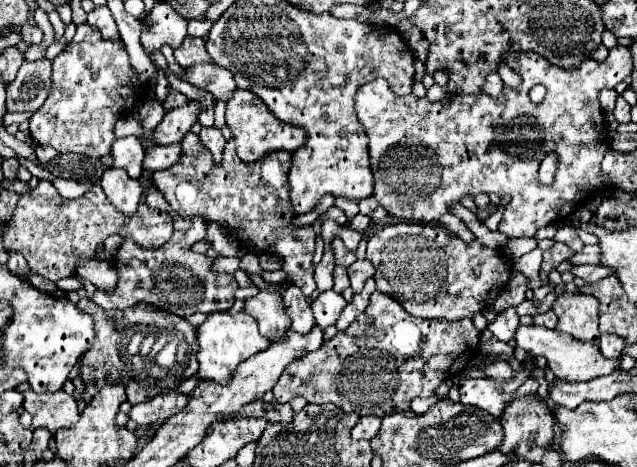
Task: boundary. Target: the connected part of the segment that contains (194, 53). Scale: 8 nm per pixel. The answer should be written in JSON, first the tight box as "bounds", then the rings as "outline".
{"bounds":[174,36,210,68],"outline":[[[186,36],[180,50],[174,52],[174,60],[182,68],[188,68],[188,66],[192,66],[196,62],[210,62],[208,52],[204,48],[204,40],[202,38],[190,38],[190,36]]]}

